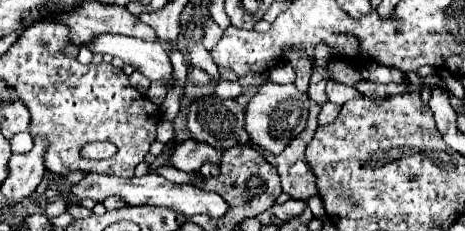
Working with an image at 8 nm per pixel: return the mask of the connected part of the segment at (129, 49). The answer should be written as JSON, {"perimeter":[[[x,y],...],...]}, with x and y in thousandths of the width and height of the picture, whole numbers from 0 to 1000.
{"perimeter":[[[213,147],[191,190],[191,216],[204,234],[252,242],[320,346],[355,346],[355,372],[368,372],[372,294],[346,182],[308,182],[299,165],[277,165],[260,147]]]}

